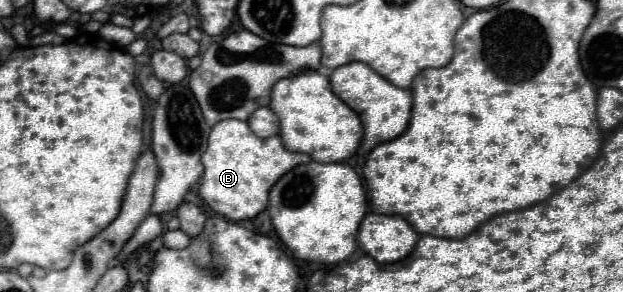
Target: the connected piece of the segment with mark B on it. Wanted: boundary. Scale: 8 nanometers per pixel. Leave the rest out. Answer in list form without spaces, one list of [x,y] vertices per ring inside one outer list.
[[[221,120],[211,128],[209,146],[201,160],[205,172],[199,186],[199,196],[221,216],[239,222],[251,220],[263,212],[269,202],[269,190],[279,176],[299,164],[307,164],[311,158],[307,154],[289,152],[283,148],[279,136],[257,138],[243,120]]]

